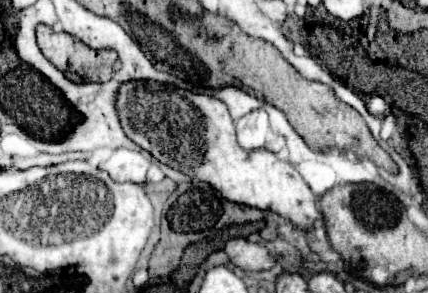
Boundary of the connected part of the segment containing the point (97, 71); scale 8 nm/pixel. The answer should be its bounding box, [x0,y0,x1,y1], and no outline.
[38,27,118,81]

